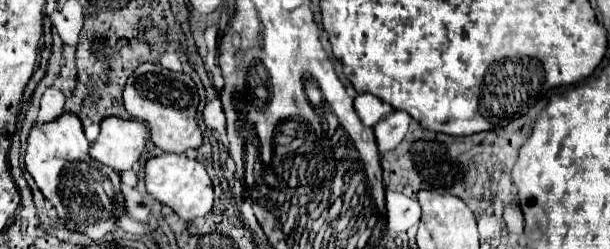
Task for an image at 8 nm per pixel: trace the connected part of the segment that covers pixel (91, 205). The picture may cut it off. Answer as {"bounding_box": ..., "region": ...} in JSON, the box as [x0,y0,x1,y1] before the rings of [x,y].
{"bounding_box":[26,113,124,233],"region":[[[64,113],[50,123],[34,123],[28,135],[26,169],[34,177],[42,195],[54,205],[66,227],[80,233],[80,227],[94,229],[100,221],[114,221],[124,213],[120,175],[88,155],[88,139],[76,115]]]}

